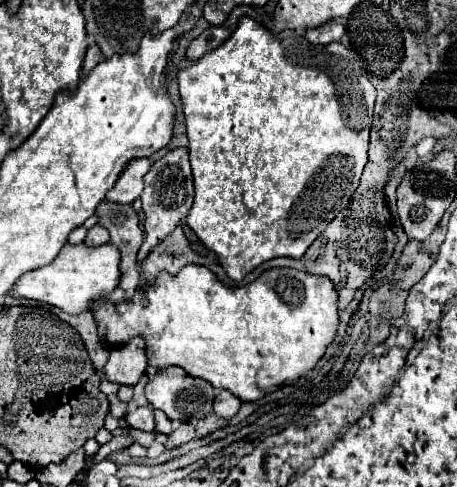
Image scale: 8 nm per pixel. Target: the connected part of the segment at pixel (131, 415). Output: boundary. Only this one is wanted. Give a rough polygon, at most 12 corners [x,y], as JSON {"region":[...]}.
{"region":[[139,406],[125,414],[131,428],[153,432],[153,410]]}

